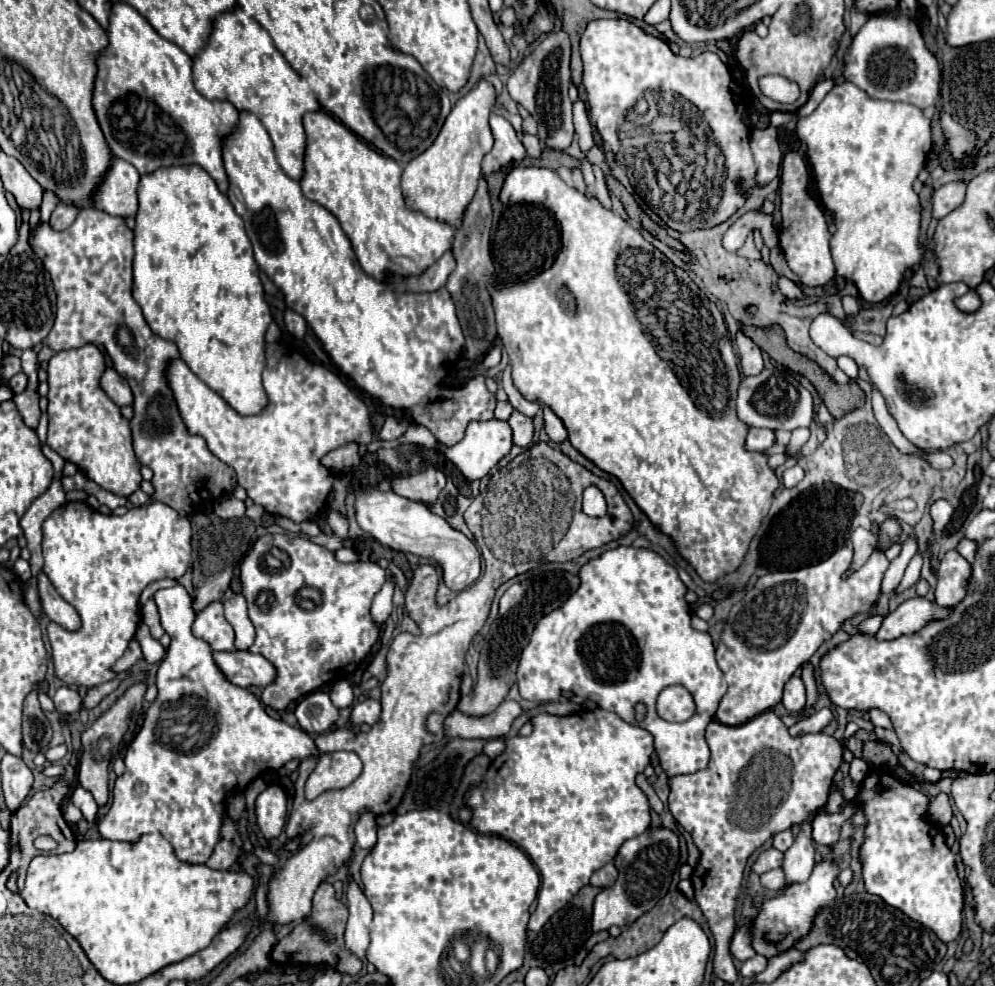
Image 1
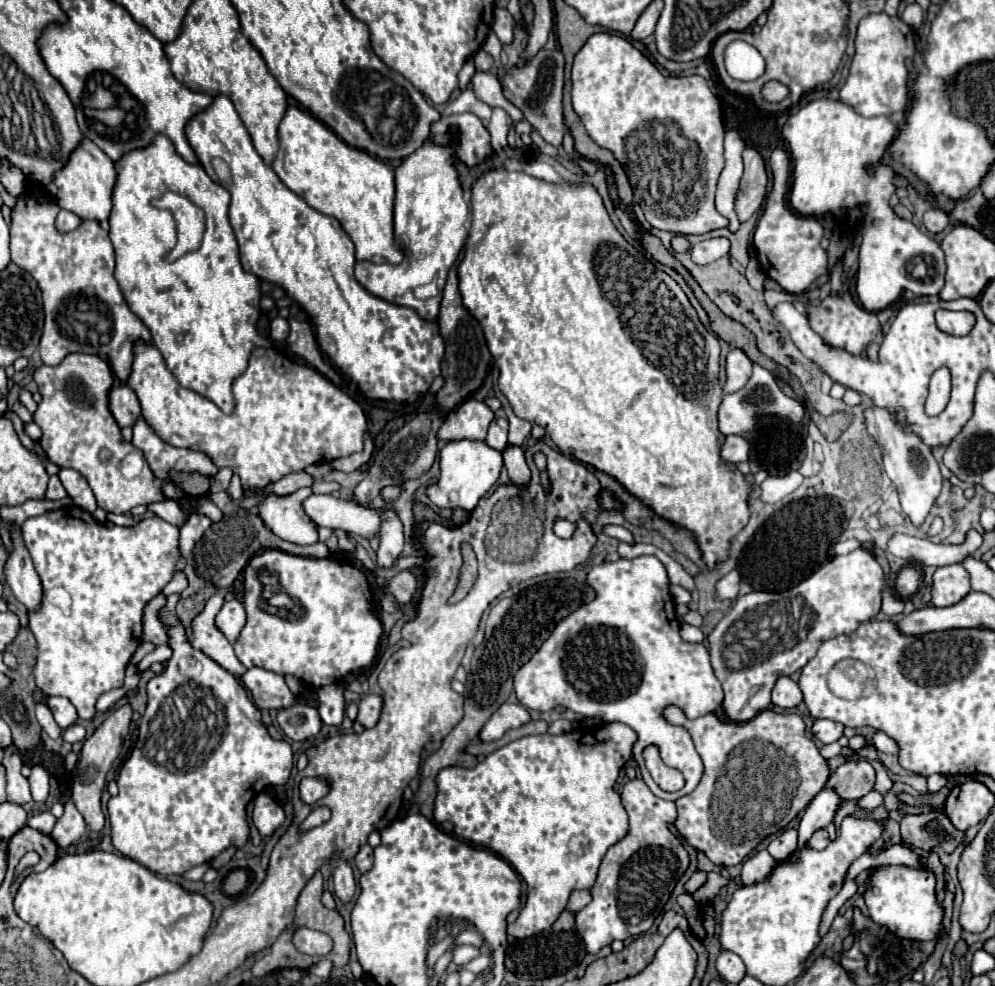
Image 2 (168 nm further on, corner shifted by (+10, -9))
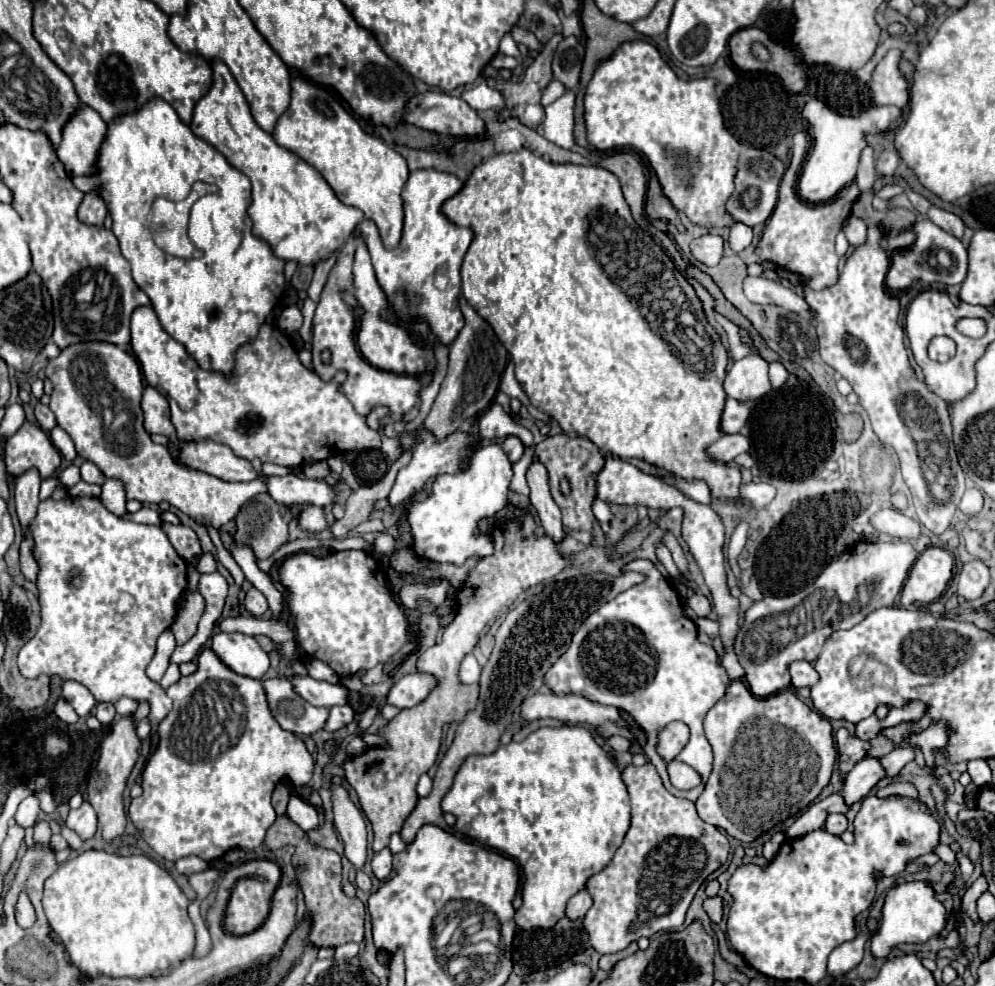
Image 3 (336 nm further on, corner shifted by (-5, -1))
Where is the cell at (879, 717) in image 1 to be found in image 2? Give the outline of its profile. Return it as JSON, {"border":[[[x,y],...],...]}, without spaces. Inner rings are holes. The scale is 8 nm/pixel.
{"border":[[[877,731],[873,737],[871,737],[871,743],[875,745],[877,751],[883,751],[883,753],[889,753],[889,755],[897,755],[897,743],[885,735],[883,731]]]}

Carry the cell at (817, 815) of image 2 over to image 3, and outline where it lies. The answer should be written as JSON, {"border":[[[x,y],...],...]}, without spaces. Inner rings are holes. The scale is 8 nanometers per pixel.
{"border":[[[868,755],[860,763],[856,763],[856,767],[846,775],[840,793],[844,795],[848,805],[854,805],[856,801],[864,799],[870,793],[870,789],[884,777],[886,769],[882,767],[882,763],[876,757]]]}

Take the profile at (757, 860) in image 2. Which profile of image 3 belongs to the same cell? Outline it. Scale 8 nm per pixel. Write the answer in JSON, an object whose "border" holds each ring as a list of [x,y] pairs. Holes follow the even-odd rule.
{"border":[[[774,833],[766,843],[764,843],[764,857],[768,859],[768,861],[772,861],[774,859],[774,855],[776,855],[776,851],[780,849],[780,845],[782,845],[782,841],[784,841],[786,837],[784,837],[784,833]]]}

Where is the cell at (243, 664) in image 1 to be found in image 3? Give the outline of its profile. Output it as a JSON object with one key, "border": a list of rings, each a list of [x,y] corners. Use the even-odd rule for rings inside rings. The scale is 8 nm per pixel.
{"border":[[[290,677],[294,689],[298,695],[302,695],[308,703],[316,707],[334,707],[334,705],[348,705],[350,703],[350,691],[344,685],[332,685],[326,681],[316,681],[312,677]]]}

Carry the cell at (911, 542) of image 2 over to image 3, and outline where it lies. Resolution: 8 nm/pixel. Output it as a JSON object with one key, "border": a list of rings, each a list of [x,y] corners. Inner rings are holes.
{"border":[[[882,509],[874,517],[874,527],[880,533],[898,537],[898,539],[916,539],[920,537],[920,525],[914,519],[904,517],[898,511],[892,509]]]}

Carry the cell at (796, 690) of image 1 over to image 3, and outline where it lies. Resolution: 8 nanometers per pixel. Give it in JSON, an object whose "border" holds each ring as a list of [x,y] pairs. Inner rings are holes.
{"border":[[[794,661],[790,665],[790,675],[792,675],[792,687],[796,687],[796,689],[812,687],[820,679],[814,665],[808,663],[808,661]]]}

